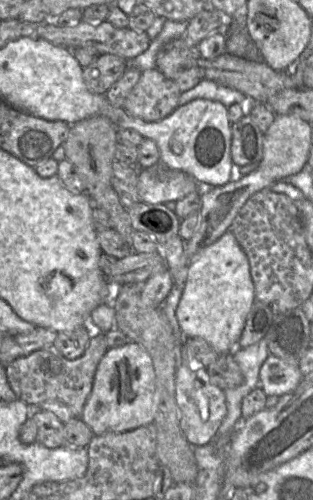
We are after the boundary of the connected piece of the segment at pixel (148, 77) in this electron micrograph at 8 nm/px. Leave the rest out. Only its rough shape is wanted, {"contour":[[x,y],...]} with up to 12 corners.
{"contour":[[145,70],[123,109],[157,122],[179,106],[176,81]]}

